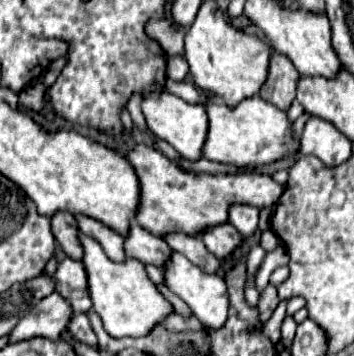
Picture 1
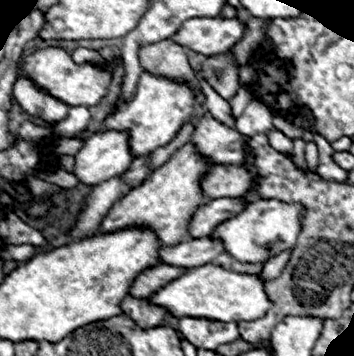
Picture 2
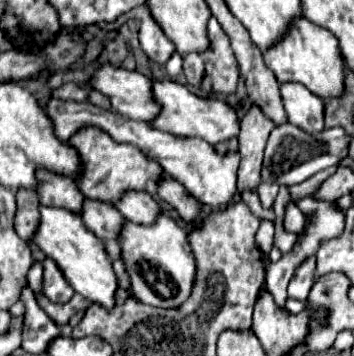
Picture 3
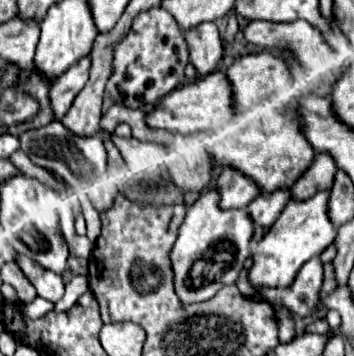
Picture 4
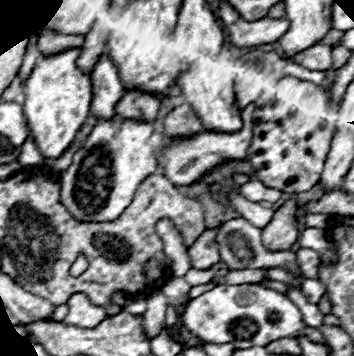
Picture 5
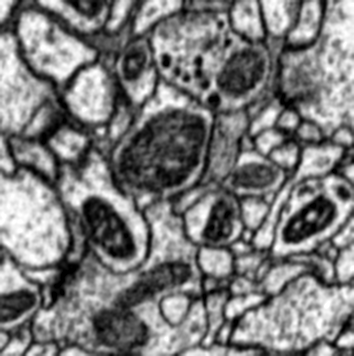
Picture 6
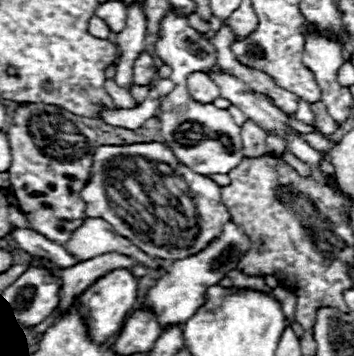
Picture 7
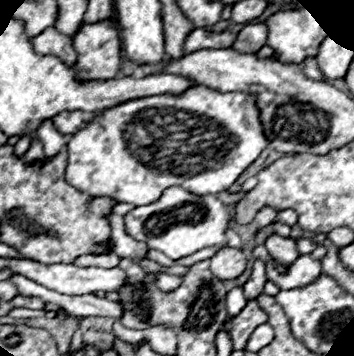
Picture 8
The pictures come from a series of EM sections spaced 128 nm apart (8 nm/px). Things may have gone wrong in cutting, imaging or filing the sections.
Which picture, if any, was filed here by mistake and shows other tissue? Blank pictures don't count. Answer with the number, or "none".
none

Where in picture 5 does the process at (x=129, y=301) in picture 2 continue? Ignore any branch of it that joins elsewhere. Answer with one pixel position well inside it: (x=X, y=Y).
(x=50, y=44)

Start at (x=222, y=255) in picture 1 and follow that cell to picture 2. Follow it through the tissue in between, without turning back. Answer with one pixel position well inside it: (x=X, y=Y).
(x=226, y=180)

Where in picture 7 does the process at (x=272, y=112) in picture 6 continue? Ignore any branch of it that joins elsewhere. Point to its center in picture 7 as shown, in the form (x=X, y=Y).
(x=131, y=117)

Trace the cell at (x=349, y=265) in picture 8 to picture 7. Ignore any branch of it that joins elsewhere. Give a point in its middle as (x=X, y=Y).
(x=115, y=13)

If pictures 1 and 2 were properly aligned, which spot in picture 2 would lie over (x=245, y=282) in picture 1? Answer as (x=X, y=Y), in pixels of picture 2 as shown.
(x=301, y=178)

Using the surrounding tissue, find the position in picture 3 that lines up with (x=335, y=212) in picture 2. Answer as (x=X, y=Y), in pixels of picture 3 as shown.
(x=235, y=329)

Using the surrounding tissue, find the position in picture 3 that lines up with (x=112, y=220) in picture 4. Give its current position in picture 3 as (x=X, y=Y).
(x=237, y=218)

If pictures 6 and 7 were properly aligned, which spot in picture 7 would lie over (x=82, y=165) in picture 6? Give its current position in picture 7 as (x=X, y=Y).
(x=182, y=274)

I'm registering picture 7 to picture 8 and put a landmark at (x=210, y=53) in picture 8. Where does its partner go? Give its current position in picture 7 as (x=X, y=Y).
(x=69, y=249)

